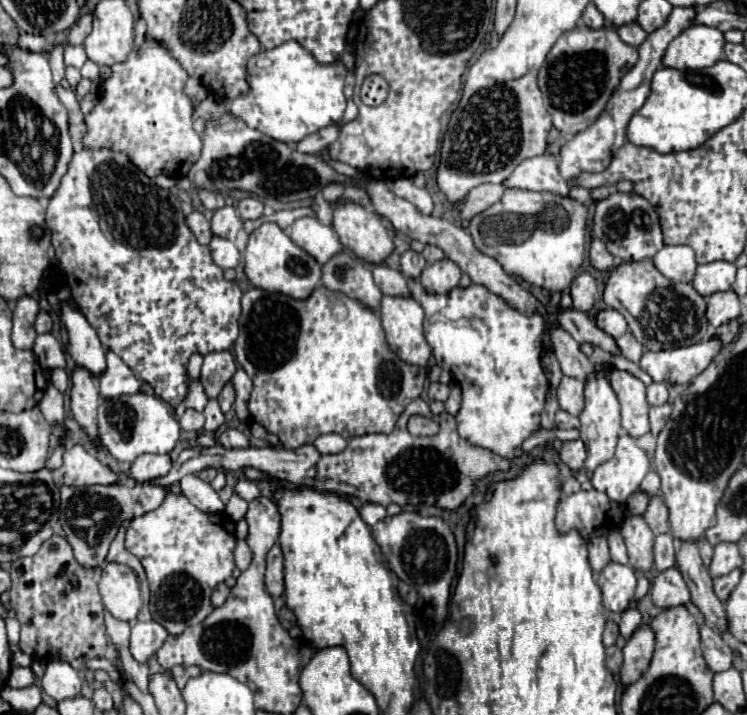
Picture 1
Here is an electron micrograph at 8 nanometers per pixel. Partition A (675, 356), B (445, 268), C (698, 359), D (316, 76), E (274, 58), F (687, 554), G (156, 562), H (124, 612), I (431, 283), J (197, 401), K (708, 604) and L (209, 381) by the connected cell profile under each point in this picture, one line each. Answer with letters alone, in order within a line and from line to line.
A C
B I
D E
F K
G
H
J
L

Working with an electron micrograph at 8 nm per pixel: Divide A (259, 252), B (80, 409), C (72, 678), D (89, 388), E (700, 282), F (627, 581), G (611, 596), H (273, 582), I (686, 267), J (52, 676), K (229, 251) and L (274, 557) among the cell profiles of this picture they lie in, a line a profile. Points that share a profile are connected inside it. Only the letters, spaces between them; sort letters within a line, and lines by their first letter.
A
B D
C J
E
F G
H L
I
K

